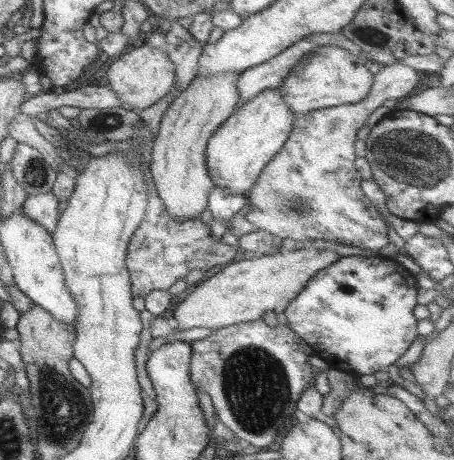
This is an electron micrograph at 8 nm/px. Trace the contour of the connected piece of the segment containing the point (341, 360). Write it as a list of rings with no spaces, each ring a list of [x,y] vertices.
[[[341,256],[335,263],[317,272],[303,290],[284,310],[287,325],[315,354],[323,359],[329,369],[342,370],[356,378],[387,370],[395,364],[416,340],[417,319],[414,309],[418,283],[416,276],[395,259],[384,257]]]

